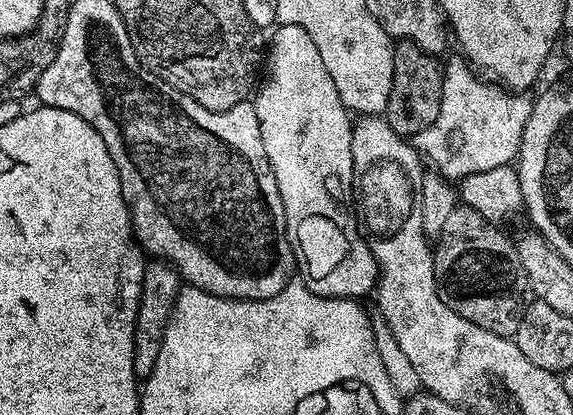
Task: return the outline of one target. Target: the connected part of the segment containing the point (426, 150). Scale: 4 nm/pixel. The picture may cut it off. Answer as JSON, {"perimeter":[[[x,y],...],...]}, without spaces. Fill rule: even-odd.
{"perimeter":[[[455,55],[443,65],[442,106],[438,106],[434,126],[426,126],[422,134],[410,140],[420,156],[427,163],[429,160],[437,173],[452,182],[470,174],[482,174],[482,170],[512,164],[520,155],[522,130],[526,126],[526,118],[530,118],[533,102],[531,95],[509,94],[493,86],[477,75],[463,55]]]}

